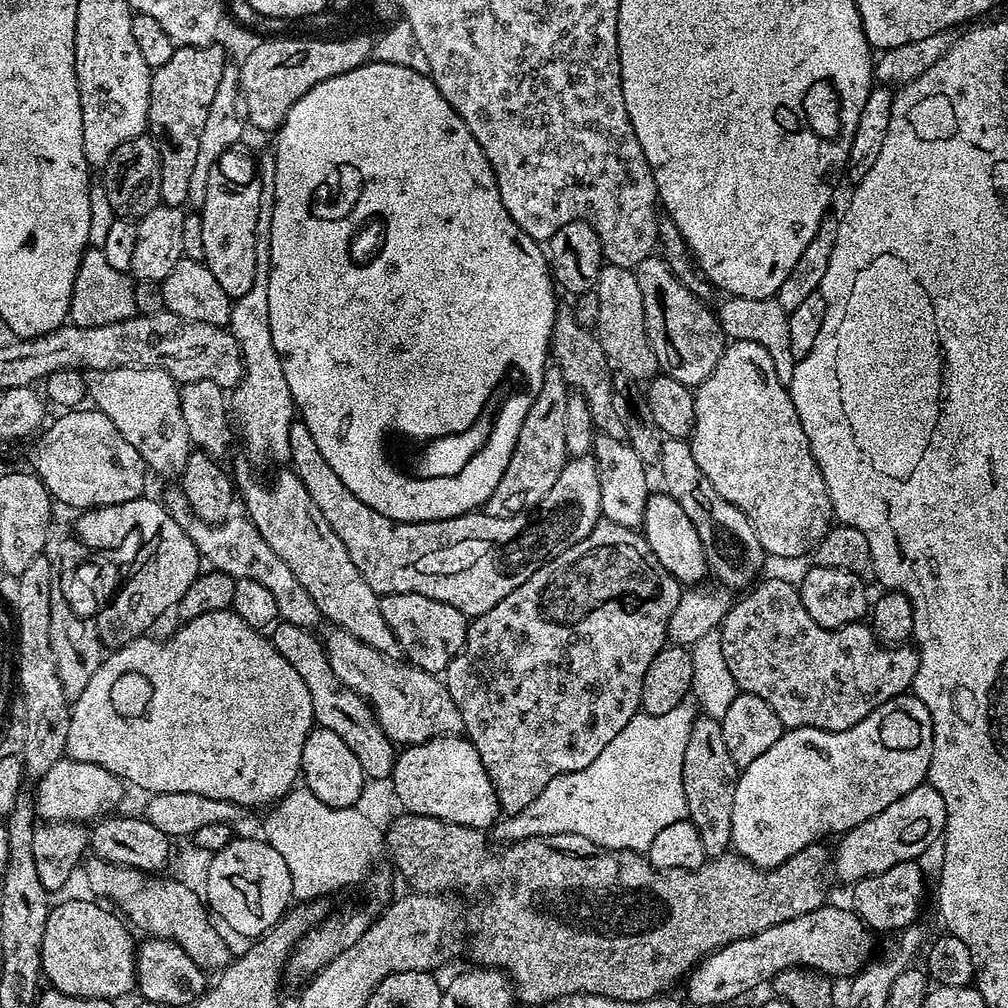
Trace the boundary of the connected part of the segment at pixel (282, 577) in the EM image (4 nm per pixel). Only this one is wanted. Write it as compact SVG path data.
M175 491L162 496L170 518L174 518L174 522L178 522L178 526L182 526L182 530L194 542L201 557L207 563L209 560L209 565L213 569L225 572L235 581L257 580L262 582L262 586L266 586L266 590L270 590L270 594L274 594L274 602L278 605L278 617L283 623L302 626L309 630L316 630L316 627L322 624L318 606L314 602L314 598L310 598L310 594L306 594L306 586L302 586L302 582L298 582L298 578L294 578L294 574L290 574L290 566L286 566L286 562L282 562L282 558L278 558L278 554L274 554L274 550L270 550L270 546L266 546L266 538L262 538L262 534L258 534L258 530L253 526L251 520L243 515L240 515L241 517L233 515L223 524L207 524L192 513L190 502L184 497L183 491Z

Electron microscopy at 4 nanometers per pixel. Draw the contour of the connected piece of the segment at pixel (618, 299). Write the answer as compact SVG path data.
M607 263L596 287L599 298L598 338L606 352L632 378L653 379L659 373L660 363L649 341L648 322L645 318L645 298L633 269Z

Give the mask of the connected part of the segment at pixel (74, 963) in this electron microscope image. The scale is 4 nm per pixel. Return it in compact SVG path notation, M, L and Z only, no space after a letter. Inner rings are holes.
M92 898L87 899L64 900L57 908L55 905L49 911L46 918L46 934L42 934L42 962L40 963L42 976L51 987L57 988L62 994L115 1001L116 996L124 996L128 991L136 988L138 944L137 941L132 941L133 933L115 911L107 912L103 908L105 907L103 903Z

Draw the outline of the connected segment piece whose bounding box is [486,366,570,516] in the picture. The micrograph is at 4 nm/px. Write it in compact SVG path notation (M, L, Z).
M557 366L545 368L538 398L524 416L510 462L486 505L488 515L519 516L541 504L546 494L554 490L554 482L558 482L570 459L566 448L566 406L569 395L570 387L562 370Z

